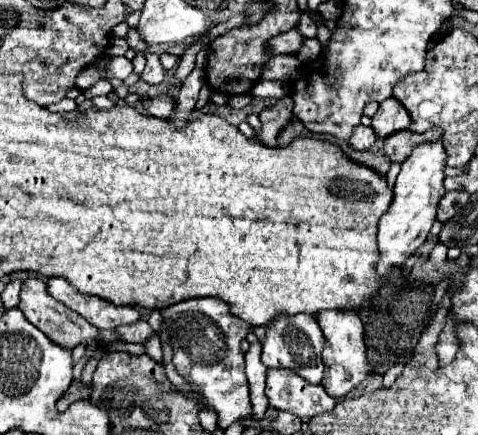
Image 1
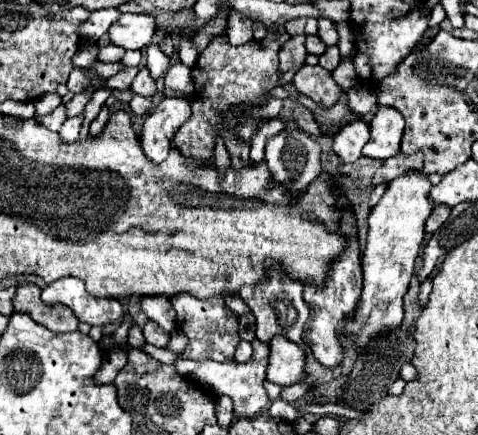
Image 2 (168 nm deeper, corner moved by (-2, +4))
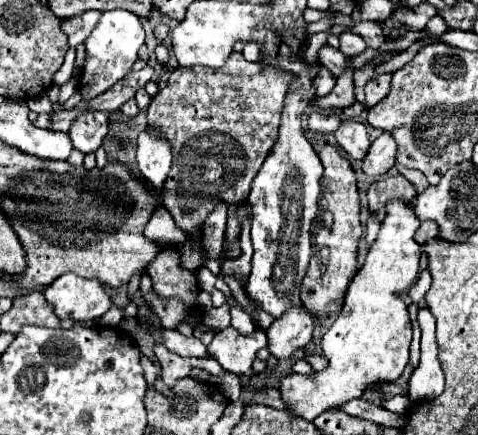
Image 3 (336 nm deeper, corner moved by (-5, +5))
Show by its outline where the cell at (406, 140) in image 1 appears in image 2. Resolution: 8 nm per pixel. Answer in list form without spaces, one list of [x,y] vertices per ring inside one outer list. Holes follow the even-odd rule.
[[[398,154],[394,158],[388,158],[388,162],[384,162],[380,166],[380,170],[376,170],[376,174],[372,178],[372,186],[388,184],[394,178],[398,178],[398,176],[402,176],[406,172],[414,172],[414,170],[422,170],[422,158],[420,158],[420,154],[412,154],[412,156]]]

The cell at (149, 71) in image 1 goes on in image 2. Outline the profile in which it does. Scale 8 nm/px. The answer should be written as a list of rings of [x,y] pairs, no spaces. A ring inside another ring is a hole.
[[[142,68],[136,78],[132,80],[130,84],[130,90],[134,94],[140,94],[140,96],[154,96],[156,94],[156,82],[150,78],[148,74],[148,68]]]

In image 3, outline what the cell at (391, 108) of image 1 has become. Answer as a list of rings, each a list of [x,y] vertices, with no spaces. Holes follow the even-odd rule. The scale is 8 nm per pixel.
[[[381,133],[369,147],[367,157],[363,159],[363,171],[365,175],[385,175],[397,159],[397,145],[395,139],[391,137],[391,133]]]

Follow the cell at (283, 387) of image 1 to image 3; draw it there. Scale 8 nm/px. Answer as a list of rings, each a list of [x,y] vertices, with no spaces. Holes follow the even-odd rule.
[[[287,309],[283,317],[275,319],[267,333],[267,349],[271,355],[281,359],[291,359],[297,349],[303,349],[311,341],[313,321],[311,313],[303,309]]]

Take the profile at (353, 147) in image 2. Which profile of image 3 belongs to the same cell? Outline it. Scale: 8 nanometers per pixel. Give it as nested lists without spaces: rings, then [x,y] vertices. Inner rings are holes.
[[[353,121],[349,127],[339,127],[335,131],[335,139],[337,139],[339,147],[353,159],[363,159],[371,145],[365,125],[357,123],[357,121]]]

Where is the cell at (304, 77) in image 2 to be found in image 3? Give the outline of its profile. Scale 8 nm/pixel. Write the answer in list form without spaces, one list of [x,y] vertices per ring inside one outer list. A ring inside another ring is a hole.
[[[233,51],[227,59],[227,63],[219,69],[211,69],[211,67],[179,67],[175,69],[175,73],[169,77],[167,85],[153,97],[149,109],[147,109],[147,127],[153,127],[157,133],[165,135],[173,147],[173,167],[171,167],[171,173],[165,181],[165,187],[163,187],[163,205],[169,209],[169,213],[173,215],[175,223],[185,231],[185,233],[193,233],[197,235],[201,225],[205,223],[205,219],[209,217],[209,213],[213,211],[215,203],[217,201],[227,201],[227,203],[239,203],[243,201],[247,195],[249,195],[249,189],[251,189],[251,181],[255,179],[255,173],[261,169],[269,149],[273,147],[275,139],[277,139],[277,131],[279,131],[279,117],[281,117],[281,111],[283,111],[283,101],[285,101],[285,95],[287,95],[287,89],[289,85],[295,81],[295,77],[291,77],[291,73],[283,73],[281,69],[271,69],[271,67],[259,67],[259,63],[249,63],[243,53],[239,51]]]

